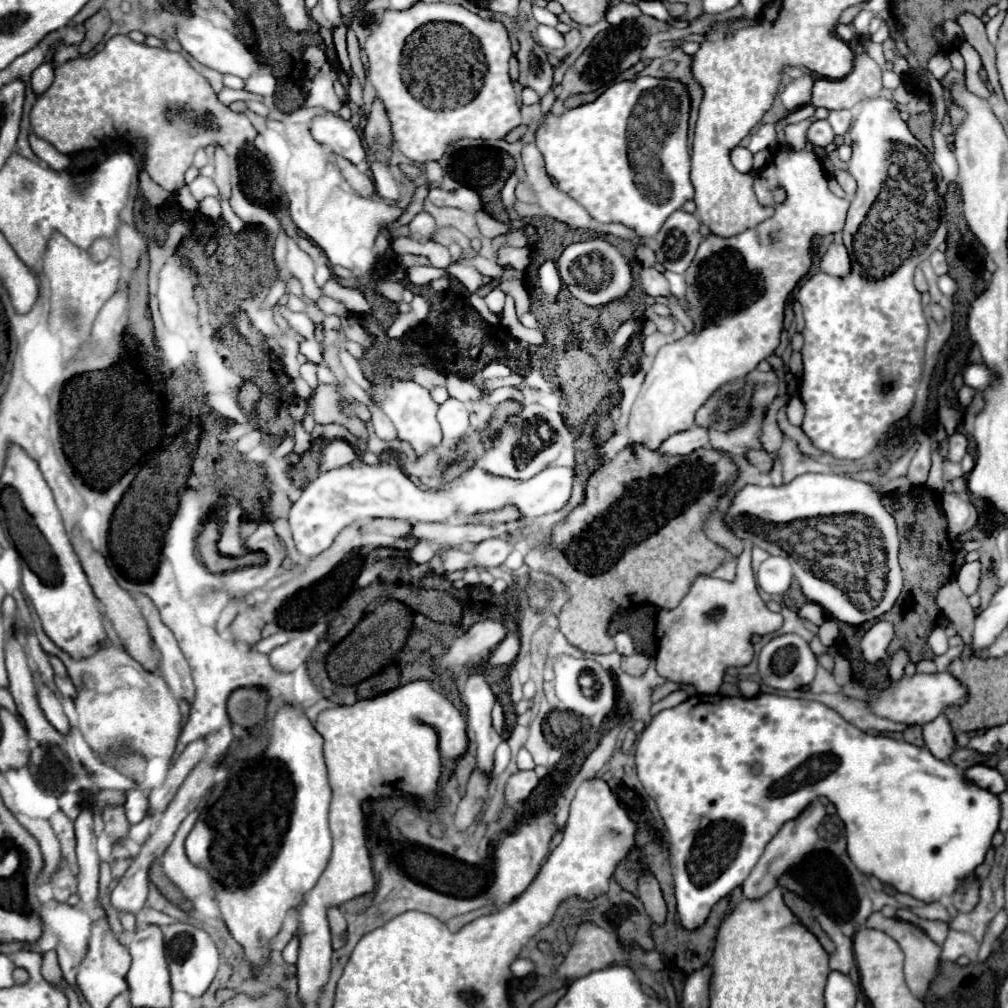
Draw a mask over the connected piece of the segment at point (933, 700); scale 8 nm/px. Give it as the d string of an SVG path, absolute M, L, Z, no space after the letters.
M947 672L941 674L915 674L913 678L901 678L899 682L891 682L889 688L881 692L881 696L871 698L871 710L883 718L903 722L903 724L925 724L935 720L947 706L961 704L965 700L965 688Z

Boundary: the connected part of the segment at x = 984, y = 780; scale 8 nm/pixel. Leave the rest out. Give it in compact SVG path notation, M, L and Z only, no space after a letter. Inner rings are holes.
M983 764L971 766L969 770L965 770L965 776L967 776L971 782L979 784L981 788L987 788L987 790L993 792L993 794L1001 794L1001 792L1007 790L1007 780L1005 780L1003 774L1001 774L999 770L995 770L995 768L989 768L989 766L983 766Z

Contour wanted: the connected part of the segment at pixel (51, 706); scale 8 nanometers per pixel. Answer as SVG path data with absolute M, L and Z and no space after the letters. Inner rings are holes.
M47 686L39 688L39 706L43 710L43 714L47 716L47 720L57 728L57 732L61 734L69 734L71 730L71 722L63 712L63 704L61 700L55 696L55 692Z

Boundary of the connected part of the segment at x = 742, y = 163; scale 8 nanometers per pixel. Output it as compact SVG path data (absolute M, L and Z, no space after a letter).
M737 146L737 148L731 150L731 162L733 162L733 166L739 172L751 172L751 168L753 168L753 154L747 148Z

